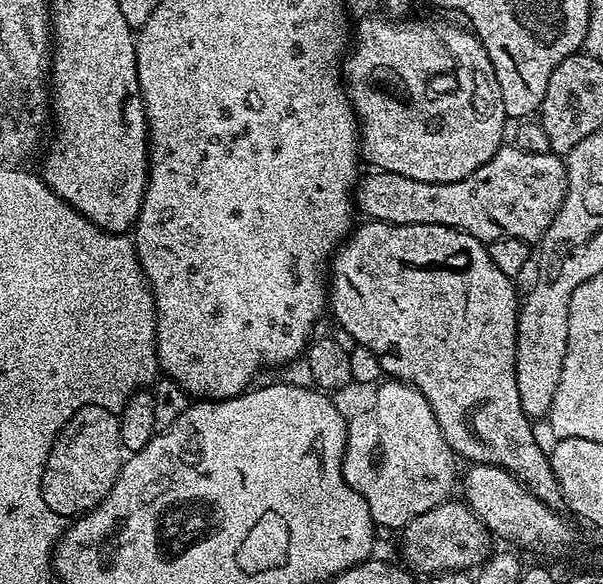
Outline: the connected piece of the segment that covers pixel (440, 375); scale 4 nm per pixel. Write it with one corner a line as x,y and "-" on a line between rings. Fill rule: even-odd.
371,219
365,220
363,222
365,225
357,224
353,228
352,232
344,238
343,245
332,254
332,259
330,262
330,284
328,286
328,305
330,306
330,313
336,316
336,321
349,333
353,338
351,339
355,344
366,347
370,351
374,351
374,359
378,359
380,364
381,374
387,375
389,378
395,379
397,381
405,381
408,385
413,385
418,391
422,391
422,395
426,395
426,403
430,403
430,411
434,411
434,419
438,419
438,427
442,427
442,435
446,439
446,443
452,448
453,454
457,458
463,459
465,457
465,462
474,465
497,465
500,469
504,469
507,473
512,473
516,478
519,479
527,489
534,494
538,499
542,499
542,503
546,503
552,509
560,511
565,508
564,496
562,491
558,487
558,479
554,475
552,470
552,465
548,462
548,453
546,449
536,442
536,433
532,430
533,422
526,416
522,411
522,405
520,403
520,396
518,395
518,383
516,382
516,318
518,316
518,293
516,297
516,289
514,286
513,278
508,277
503,274
502,271
498,269
497,264
494,260
490,259
488,254
488,246
483,241
479,241
474,235
469,233
464,233
461,229
451,229
445,225
431,225
430,223
414,223
413,225
395,225
394,223
386,223
385,221
374,221

